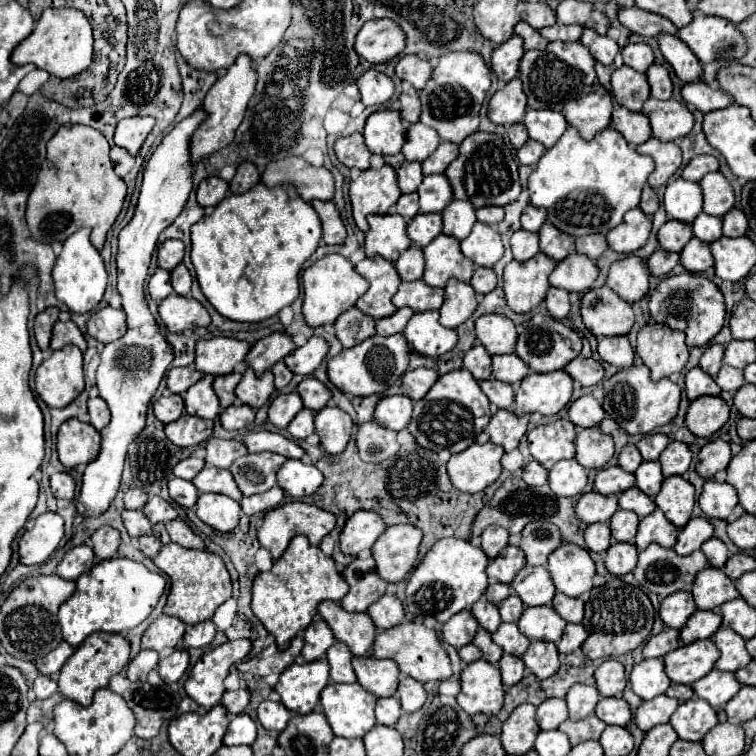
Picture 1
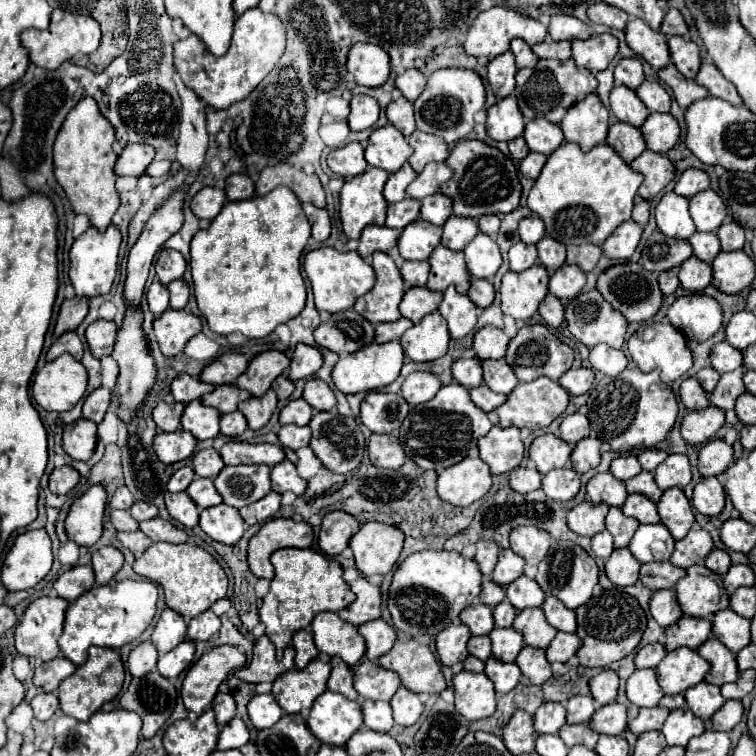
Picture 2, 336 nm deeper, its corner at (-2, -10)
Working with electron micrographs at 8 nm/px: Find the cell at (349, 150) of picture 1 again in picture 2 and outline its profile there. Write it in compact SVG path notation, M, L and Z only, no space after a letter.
M354 141L350 145L336 149L336 151L330 151L328 167L336 175L342 175L344 179L352 179L352 177L364 173L368 167L368 163L364 161L364 147L358 141Z

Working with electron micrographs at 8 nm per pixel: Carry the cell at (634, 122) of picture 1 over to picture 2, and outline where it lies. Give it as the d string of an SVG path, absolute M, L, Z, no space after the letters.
M620 121L610 127L608 145L612 145L612 149L618 151L626 163L632 163L632 159L636 159L646 149L642 131L638 127L632 127L630 123Z

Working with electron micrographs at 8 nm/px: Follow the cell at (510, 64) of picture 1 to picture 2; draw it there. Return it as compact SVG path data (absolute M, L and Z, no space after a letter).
M510 51L488 63L488 83L496 97L508 97L514 91L514 75L516 75L514 55Z

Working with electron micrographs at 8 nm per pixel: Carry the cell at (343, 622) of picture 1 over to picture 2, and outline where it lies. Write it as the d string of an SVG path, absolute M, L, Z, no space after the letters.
M320 613L312 621L314 643L326 655L338 655L346 665L354 665L366 653L364 637L358 629L342 621L336 613Z

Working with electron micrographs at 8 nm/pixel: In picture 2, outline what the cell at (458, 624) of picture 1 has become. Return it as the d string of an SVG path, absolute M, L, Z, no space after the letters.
M450 625L440 635L436 635L436 651L440 655L440 661L444 665L454 665L458 661L464 661L468 657L466 643L472 637L470 629L466 625Z

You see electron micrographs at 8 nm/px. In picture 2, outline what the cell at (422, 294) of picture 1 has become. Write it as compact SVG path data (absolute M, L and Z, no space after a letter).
M410 287L404 293L400 303L402 317L408 317L412 323L418 323L424 315L434 313L442 301L442 293L428 291L428 287Z

